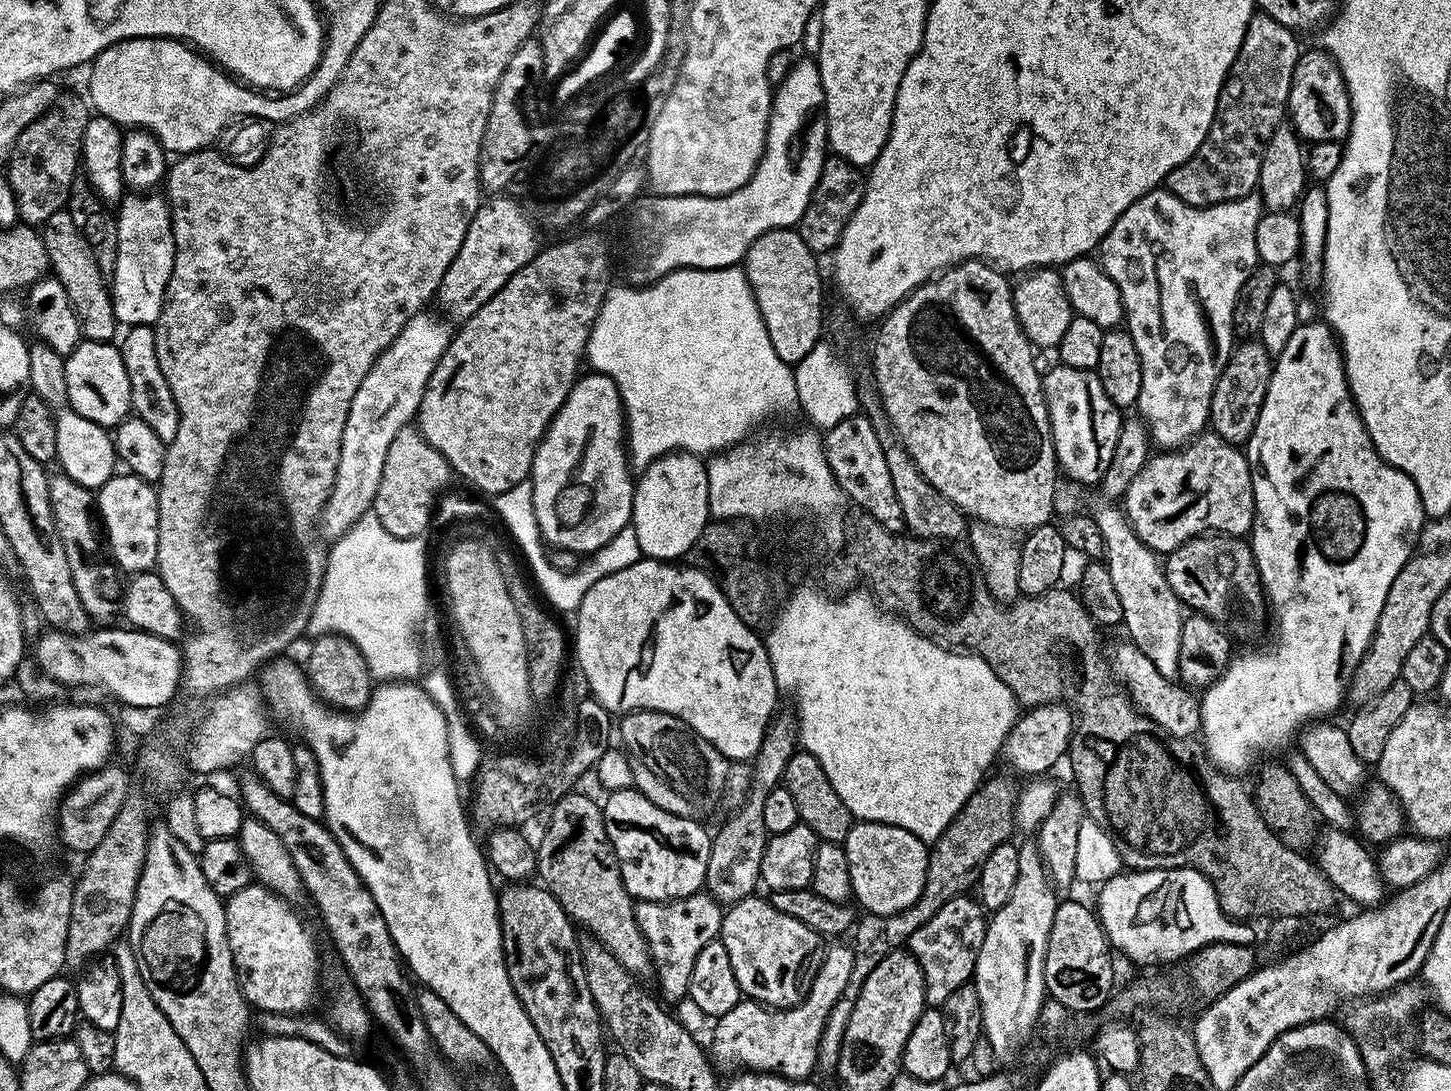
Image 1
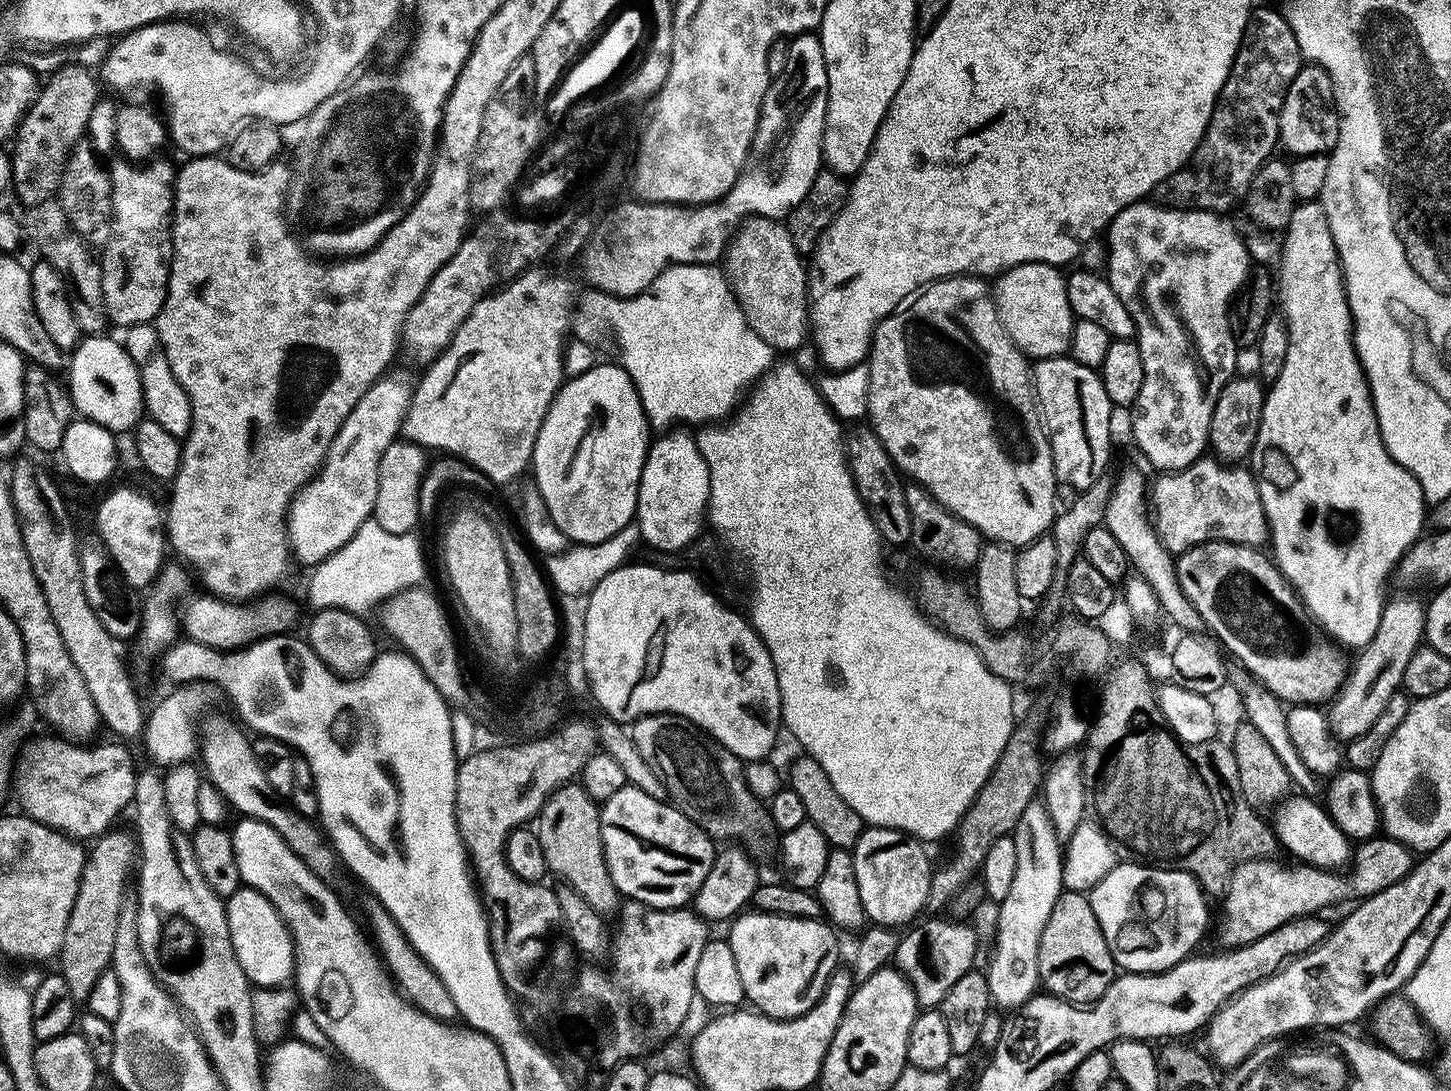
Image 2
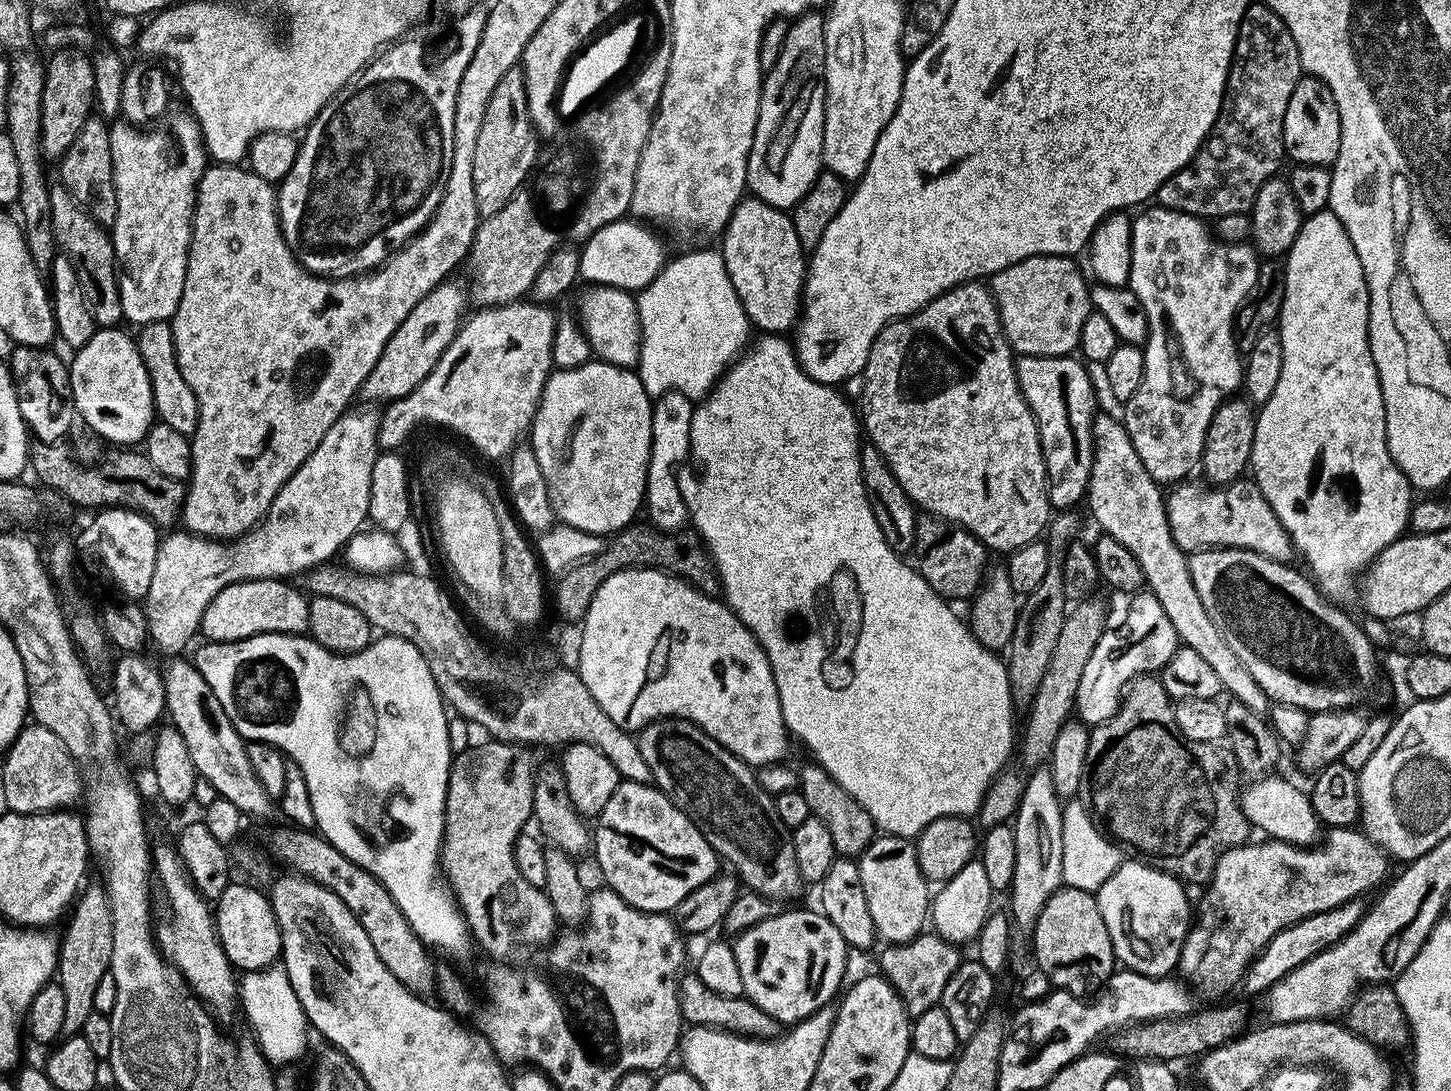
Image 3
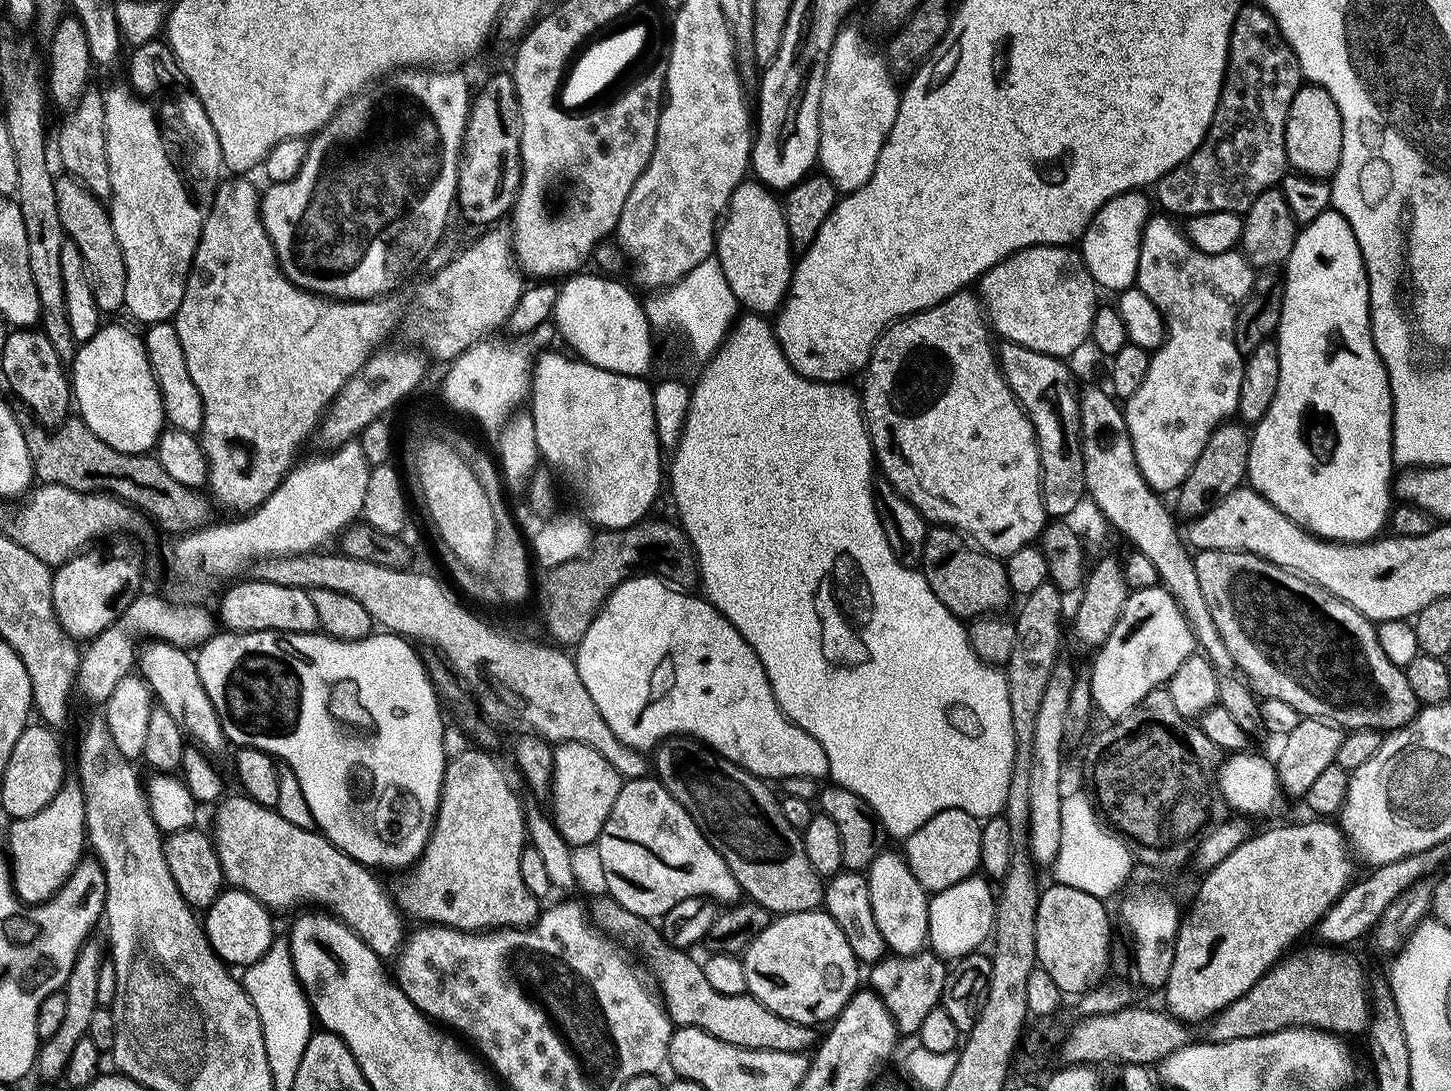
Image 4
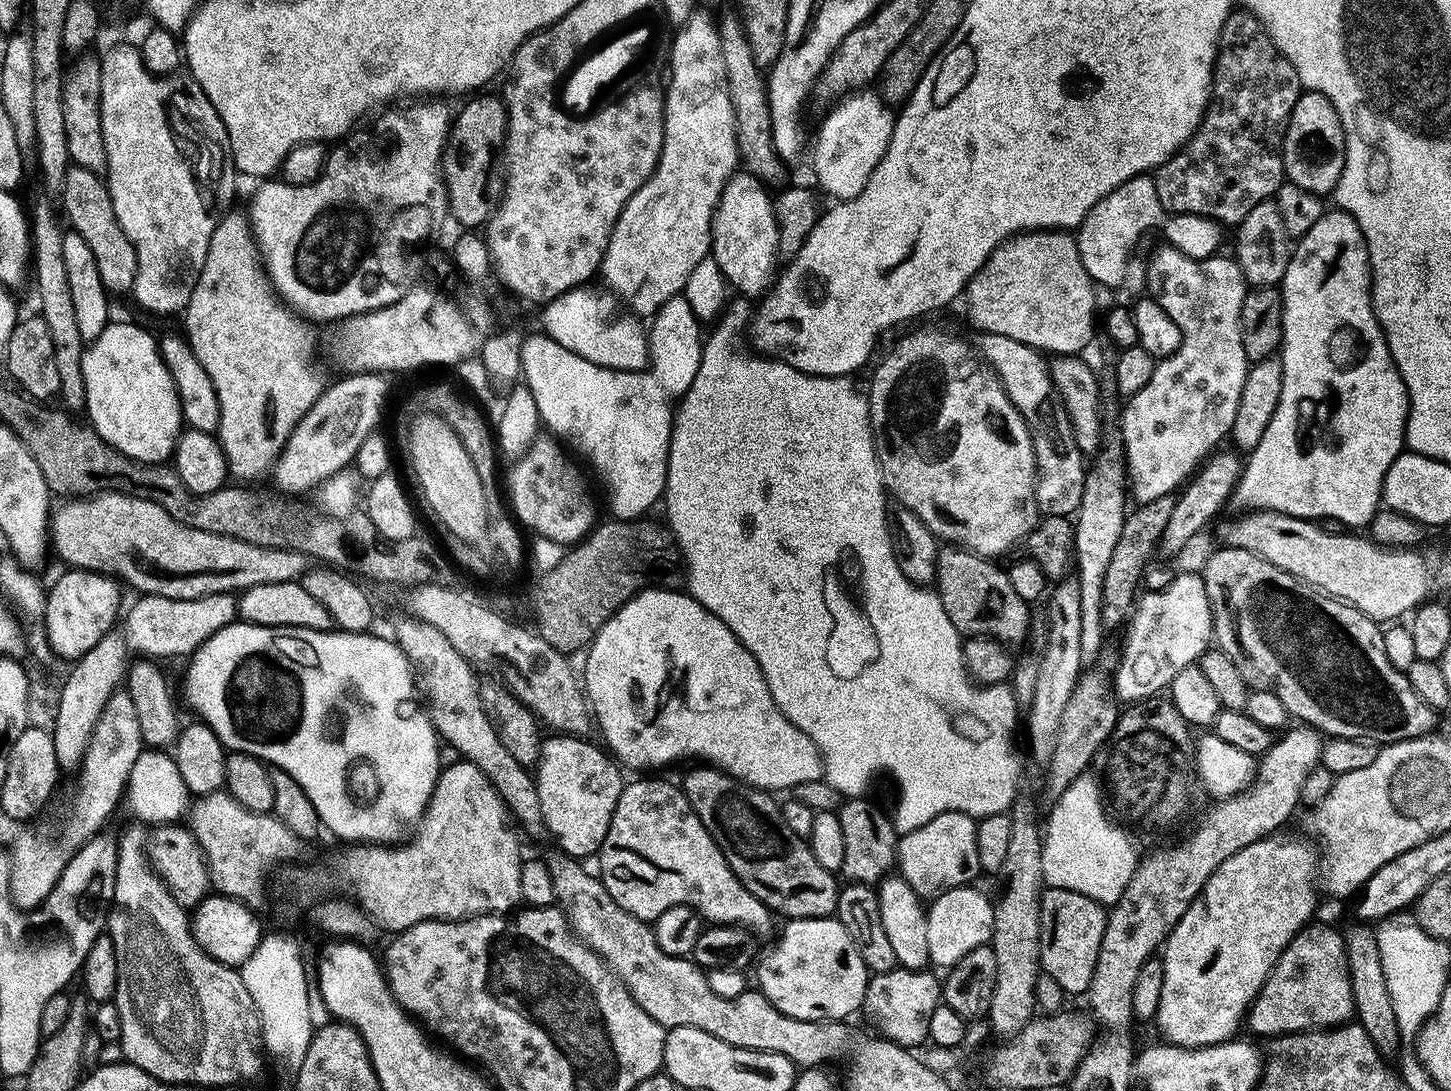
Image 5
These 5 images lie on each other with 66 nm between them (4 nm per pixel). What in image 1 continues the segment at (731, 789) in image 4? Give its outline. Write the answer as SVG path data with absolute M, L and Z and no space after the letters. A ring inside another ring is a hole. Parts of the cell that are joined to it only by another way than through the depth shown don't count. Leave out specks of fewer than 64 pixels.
M638 709L625 712L618 720L619 743L635 759L642 761L654 774L664 777L694 806L712 804L724 794L724 781L728 775L729 760L706 738L702 738L682 718L665 712Z

